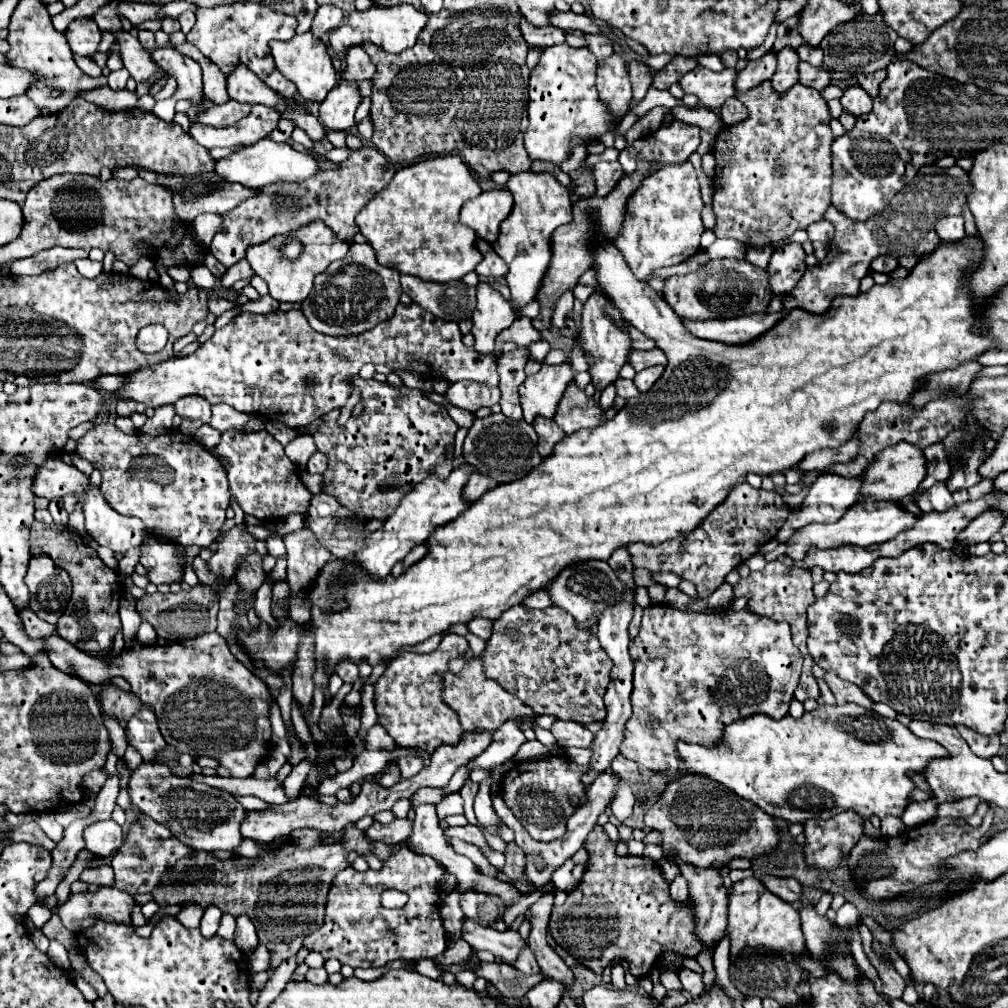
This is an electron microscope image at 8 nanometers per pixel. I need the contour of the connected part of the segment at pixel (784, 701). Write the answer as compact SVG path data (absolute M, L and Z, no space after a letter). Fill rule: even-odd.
M649 606L643 610L643 624L641 630L637 634L637 638L631 640L629 644L631 648L631 658L635 662L635 674L633 674L633 696L631 696L631 704L633 704L633 716L629 718L627 726L625 726L625 738L621 744L621 756L645 766L651 772L665 772L665 776L669 776L671 780L677 778L677 768L681 766L681 758L677 756L677 742L683 740L687 744L705 744L707 748L715 748L717 744L721 744L723 734L725 734L725 726L749 718L753 714L769 714L773 718L783 718L789 710L789 702L793 698L793 692L797 688L799 676L801 676L801 666L803 666L803 656L799 652L799 648L793 644L791 640L791 632L789 632L789 624L785 622L775 622L769 620L765 616L757 616L753 612L747 610L721 610L715 614L705 614L705 612L683 612L683 610L675 610L671 606ZM661 636L663 636L663 658L657 658L655 650L649 650L649 646L653 644L661 644Z

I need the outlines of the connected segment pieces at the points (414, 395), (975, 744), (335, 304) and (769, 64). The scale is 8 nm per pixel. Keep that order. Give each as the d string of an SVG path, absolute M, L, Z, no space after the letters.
M359 376L353 378L353 386L359 386L363 392L363 400L365 400L363 414L355 420L349 420L345 426L339 426L333 420L323 422L313 434L317 450L325 452L329 458L329 470L323 474L327 482L325 492L333 494L343 506L357 512L357 516L363 520L369 520L369 518L385 520L397 508L397 500L401 500L401 496L405 496L405 492L409 492L413 484L419 484L423 476L439 474L445 478L453 470L451 458L445 458L445 456L439 458L439 442L445 436L445 442L453 444L455 428L459 426L447 414L447 408L433 404L419 390L395 388L387 382L377 382L373 378L363 380Z
M957 726L957 730L961 732L963 740L969 744L969 748L973 752L977 752L977 756L983 756L983 758L991 758L999 752L999 736L981 736L979 732L973 732L971 728L967 726Z
M355 244L355 260L351 256L333 262L323 274L315 278L313 292L305 298L301 310L313 330L323 334L361 334L383 320L389 320L401 296L399 272L377 264L375 252L369 244Z
M767 50L761 58L757 60L749 60L749 64L739 72L737 76L737 90L745 92L757 84L761 84L763 80L769 80L775 72L777 66L777 52L775 50Z

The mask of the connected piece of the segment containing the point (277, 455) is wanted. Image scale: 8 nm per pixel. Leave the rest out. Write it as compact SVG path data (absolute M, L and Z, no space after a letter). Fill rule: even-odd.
M267 430L223 432L223 438L215 450L225 458L223 468L227 470L229 490L233 492L245 514L251 514L261 522L277 522L291 512L307 514L311 494L299 480L297 466L289 460L283 446Z

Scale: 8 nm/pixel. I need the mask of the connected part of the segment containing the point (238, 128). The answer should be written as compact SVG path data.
M263 104L253 106L251 114L245 116L241 122L225 128L213 128L207 124L193 124L189 134L205 148L213 146L251 146L265 138L279 122L279 114L273 108L265 108Z

